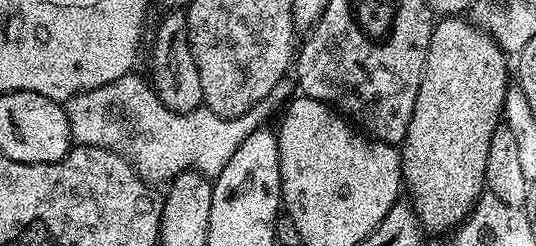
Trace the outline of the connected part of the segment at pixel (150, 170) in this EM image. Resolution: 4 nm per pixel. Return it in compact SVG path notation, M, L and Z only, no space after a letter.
M131 73L120 77L114 84L80 93L67 102L66 108L72 140L76 145L111 149L131 162L136 173L149 185L164 185L190 169L209 179L217 177L246 138L263 128L266 119L274 110L281 110L293 93L293 80L287 77L279 80L266 99L242 116L226 117L204 105L181 114L165 107L145 76L142 78L138 73Z

